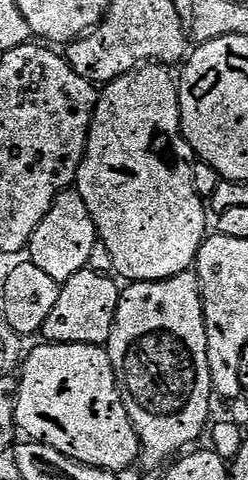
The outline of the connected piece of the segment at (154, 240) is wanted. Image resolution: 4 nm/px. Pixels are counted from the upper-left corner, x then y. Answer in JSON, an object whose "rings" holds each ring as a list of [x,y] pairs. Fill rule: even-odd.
{"rings":[[[141,65],[138,66],[136,71],[119,77],[114,83],[104,84],[97,101],[97,112],[93,114],[93,127],[89,130],[89,140],[85,146],[85,160],[81,163],[75,180],[75,189],[83,197],[83,201],[93,218],[93,223],[97,227],[98,240],[103,245],[107,245],[107,249],[111,253],[113,270],[122,280],[125,278],[125,281],[150,283],[151,281],[182,275],[196,264],[197,254],[207,238],[207,230],[205,231],[205,207],[207,211],[207,203],[195,189],[195,181],[193,180],[195,156],[189,147],[189,142],[181,134],[179,83],[175,75],[172,75],[169,71],[172,70],[165,65]]]}

